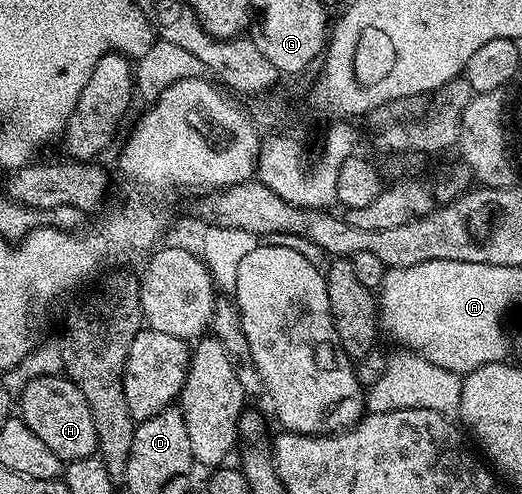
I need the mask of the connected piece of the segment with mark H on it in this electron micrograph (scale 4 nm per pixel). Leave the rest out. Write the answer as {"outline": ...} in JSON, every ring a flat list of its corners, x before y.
{"outline":[[44,374,30,378,19,392,19,398,19,417,31,428,31,432,35,432,35,436,39,436,39,440,43,440,43,444,47,444,47,448,51,448,51,452,55,452,55,456,61,458,62,463,92,458,97,454,95,416,91,416,87,396,79,392,68,376]]}

